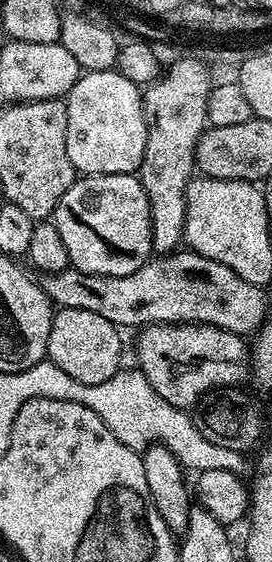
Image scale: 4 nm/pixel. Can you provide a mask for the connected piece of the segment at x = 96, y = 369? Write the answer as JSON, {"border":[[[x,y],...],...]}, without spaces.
{"border":[[[59,308],[51,316],[47,358],[81,384],[101,384],[101,380],[109,380],[121,369],[123,342],[119,334],[120,327],[105,320],[105,316],[85,312],[85,308]]]}

